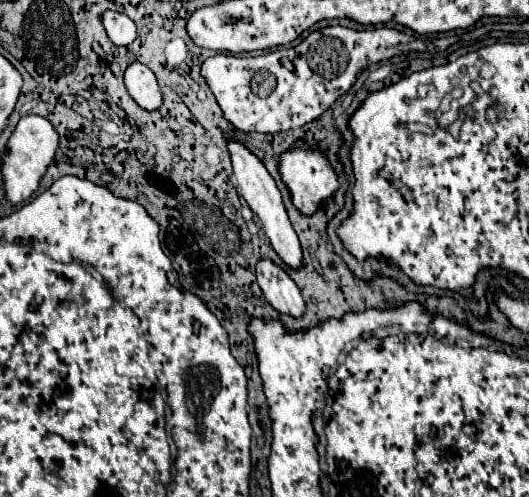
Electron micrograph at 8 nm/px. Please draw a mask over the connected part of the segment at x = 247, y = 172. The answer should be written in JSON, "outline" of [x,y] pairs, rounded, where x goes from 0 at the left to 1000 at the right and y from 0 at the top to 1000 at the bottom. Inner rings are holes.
{"outline":[[[435,286],[431,302],[435,302],[435,314],[439,314],[442,354],[446,354],[454,390],[461,394],[461,402],[469,406],[469,414],[480,423],[480,431],[495,443],[499,467],[503,467],[514,499],[526,507],[526,515],[548,539],[567,539],[571,535],[571,499],[567,499],[563,475],[560,475],[560,467],[556,467],[556,459],[552,459],[552,451],[544,443],[544,431],[541,431],[541,419],[533,410],[533,394],[529,394],[529,382],[522,378],[522,366],[514,362],[514,354],[499,338],[499,330],[473,302],[465,302],[457,290]]]}

